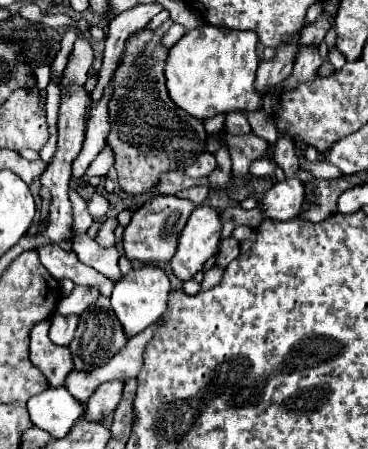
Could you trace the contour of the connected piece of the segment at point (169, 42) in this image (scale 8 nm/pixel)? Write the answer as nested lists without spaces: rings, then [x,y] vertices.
[[[174,23],[174,25],[164,33],[164,37],[162,37],[162,47],[168,47],[168,49],[170,49],[184,33],[186,33],[186,29],[184,29],[182,25]]]

